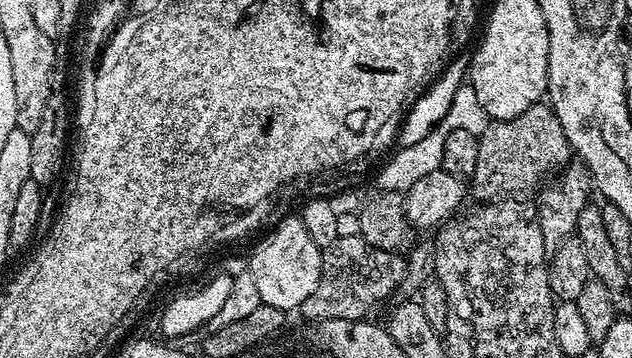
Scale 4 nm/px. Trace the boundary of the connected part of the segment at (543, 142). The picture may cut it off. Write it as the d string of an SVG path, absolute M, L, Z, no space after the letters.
M547 102L534 104L525 110L525 114L517 114L517 118L491 120L478 137L477 166L469 178L469 192L479 202L527 194L523 192L534 193L560 165L570 161L573 156L565 130L561 122L557 122L557 114Z

